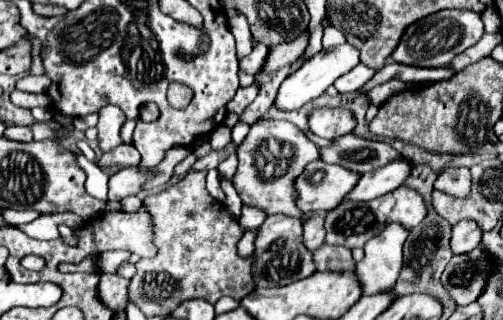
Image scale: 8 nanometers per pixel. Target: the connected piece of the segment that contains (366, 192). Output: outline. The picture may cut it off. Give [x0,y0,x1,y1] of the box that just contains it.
[342,159,410,203]

